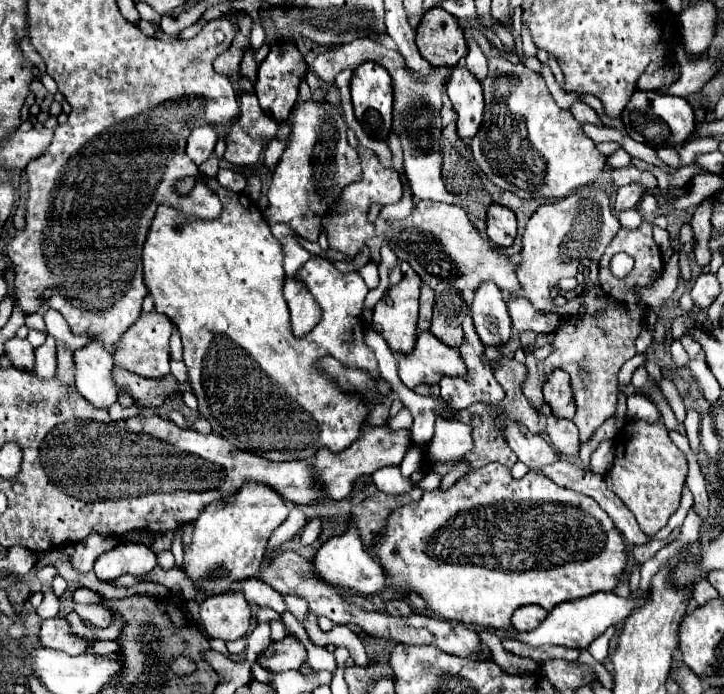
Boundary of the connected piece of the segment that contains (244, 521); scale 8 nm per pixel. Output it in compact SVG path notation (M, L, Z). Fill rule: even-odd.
M249 481L237 495L221 501L213 501L201 517L195 521L193 545L185 555L183 569L195 585L219 593L227 591L233 581L241 581L257 575L257 567L263 563L263 553L271 533L287 519L289 503L269 485Z

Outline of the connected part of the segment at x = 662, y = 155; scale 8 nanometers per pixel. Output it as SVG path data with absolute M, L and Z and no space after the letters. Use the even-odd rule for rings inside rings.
M660 147L657 149L657 155L667 165L671 165L673 169L679 167L679 154L675 147Z

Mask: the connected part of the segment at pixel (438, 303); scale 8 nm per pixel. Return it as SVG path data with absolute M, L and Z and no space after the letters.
M447 283L437 285L431 333L443 343L449 343L449 347L459 347L463 341L461 323L467 315L469 315L469 307L463 301L461 293L457 293Z

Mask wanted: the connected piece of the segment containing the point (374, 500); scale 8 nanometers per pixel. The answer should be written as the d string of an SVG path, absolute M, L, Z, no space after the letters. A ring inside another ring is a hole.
M413 487L409 493L403 493L403 495L387 495L379 491L367 497L359 507L355 507L351 511L351 519L359 525L365 549L369 549L369 539L373 539L373 535L377 535L381 527L385 527L385 519L389 517L389 511L409 501L417 501L421 499L421 495L423 495L421 487Z

